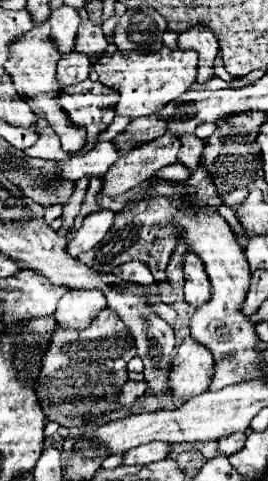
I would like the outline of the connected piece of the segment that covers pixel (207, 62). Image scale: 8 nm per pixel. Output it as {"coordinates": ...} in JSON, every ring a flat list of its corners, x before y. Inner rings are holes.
{"coordinates":[[194,25,178,35,180,49,194,49,198,53,198,83,212,79,212,61,218,55,218,39,204,25]]}

